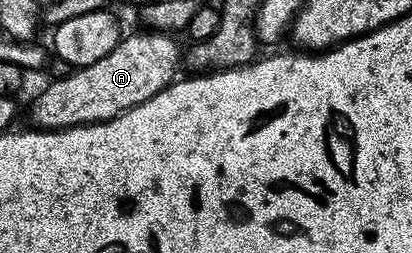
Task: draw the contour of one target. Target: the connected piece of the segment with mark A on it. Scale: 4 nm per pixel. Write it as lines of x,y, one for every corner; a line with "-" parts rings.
142,32
120,37
119,43
114,46
101,60
91,66
72,69
69,76
48,81
47,91
35,98
31,106
31,118
40,130
64,130
70,126
85,126
88,122
107,122
111,118
121,116
137,104
157,96
165,87
176,81
175,69
181,66
181,50
175,43
176,39
169,34
158,32

